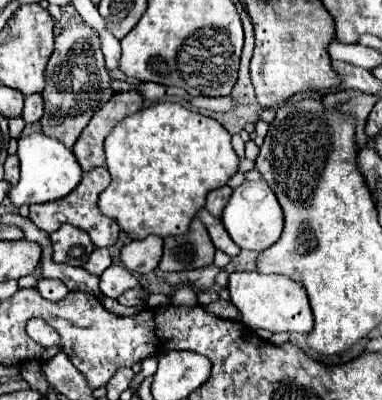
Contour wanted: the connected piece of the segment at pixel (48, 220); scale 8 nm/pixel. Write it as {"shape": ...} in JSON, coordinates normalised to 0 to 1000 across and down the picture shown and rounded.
{"shape":[[[280,418],[238,423],[238,428],[217,433],[212,458],[207,458],[175,493],[165,493],[165,498],[154,498],[154,503],[139,503],[139,508],[81,513],[76,548],[81,548],[102,573],[113,573],[113,578],[123,578],[123,583],[139,583],[139,578],[144,578],[154,563],[165,563],[165,558],[181,558],[181,563],[191,563],[191,568],[207,568],[207,573],[228,578],[233,593],[238,593],[238,603],[249,608],[249,618],[291,618],[291,613],[301,613],[301,603],[306,603],[306,593],[312,593],[312,563],[306,563],[296,548],[264,538],[259,523],[254,523],[254,493],[259,493],[259,483],[264,483],[285,458],[291,458],[291,438],[285,438]]]}

